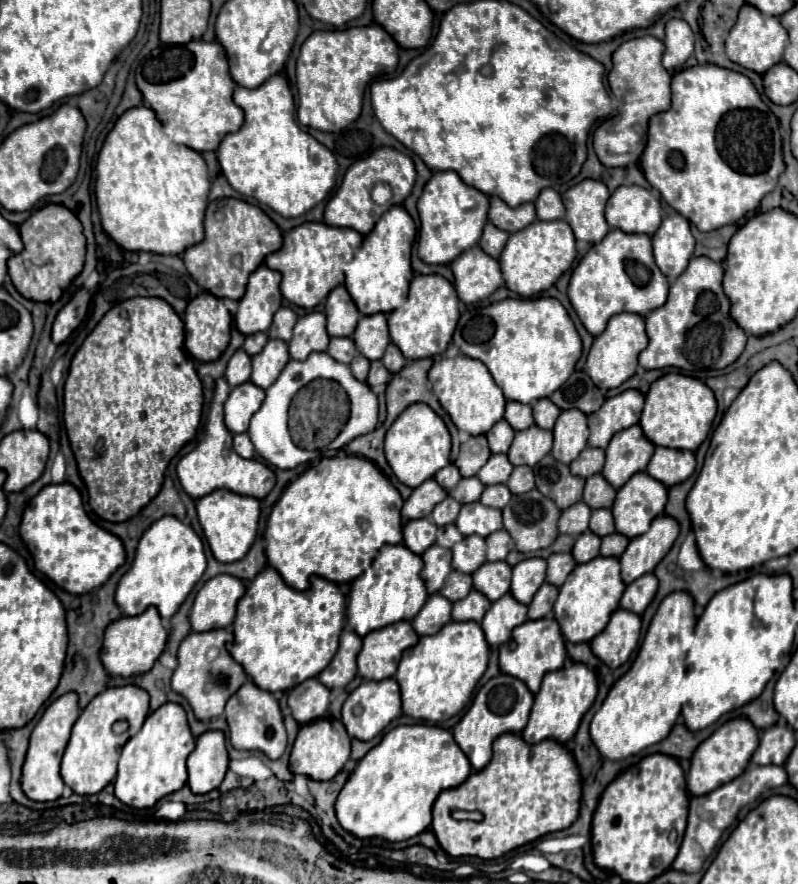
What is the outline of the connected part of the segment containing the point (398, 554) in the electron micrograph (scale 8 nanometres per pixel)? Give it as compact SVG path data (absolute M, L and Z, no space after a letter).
M403 543L383 545L371 565L371 571L373 571L371 575L359 575L353 581L347 605L349 627L359 637L365 637L369 631L381 629L395 621L415 617L423 607L423 603L427 601L427 587L421 577L423 559L413 551L407 551Z

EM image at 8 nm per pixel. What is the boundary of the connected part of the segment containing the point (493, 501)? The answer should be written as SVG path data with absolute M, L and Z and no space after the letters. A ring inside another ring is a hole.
M495 485L495 487L485 487L483 495L481 495L481 503L487 507L495 507L495 509L503 509L511 499L511 491L507 485Z

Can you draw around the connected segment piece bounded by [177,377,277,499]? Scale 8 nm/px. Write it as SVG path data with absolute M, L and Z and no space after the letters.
M219 377L215 381L215 395L213 395L213 403L211 403L211 411L209 411L209 419L207 419L207 427L205 427L207 435L191 453L187 453L177 463L179 481L181 481L183 489L187 491L187 495L191 495L193 499L207 495L213 489L229 489L239 495L263 499L277 483L275 471L271 467L267 467L265 463L261 463L257 459L243 459L233 451L233 447L231 447L233 435L223 423L223 403L225 403L229 391L231 391L231 387L227 387L227 381L223 377Z

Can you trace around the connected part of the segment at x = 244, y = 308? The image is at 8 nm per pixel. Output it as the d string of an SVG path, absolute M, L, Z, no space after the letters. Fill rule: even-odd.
M259 265L247 283L247 291L241 297L241 311L237 305L235 323L243 335L253 335L259 331L267 331L275 311L281 307L281 291L279 291L281 275L267 265Z

